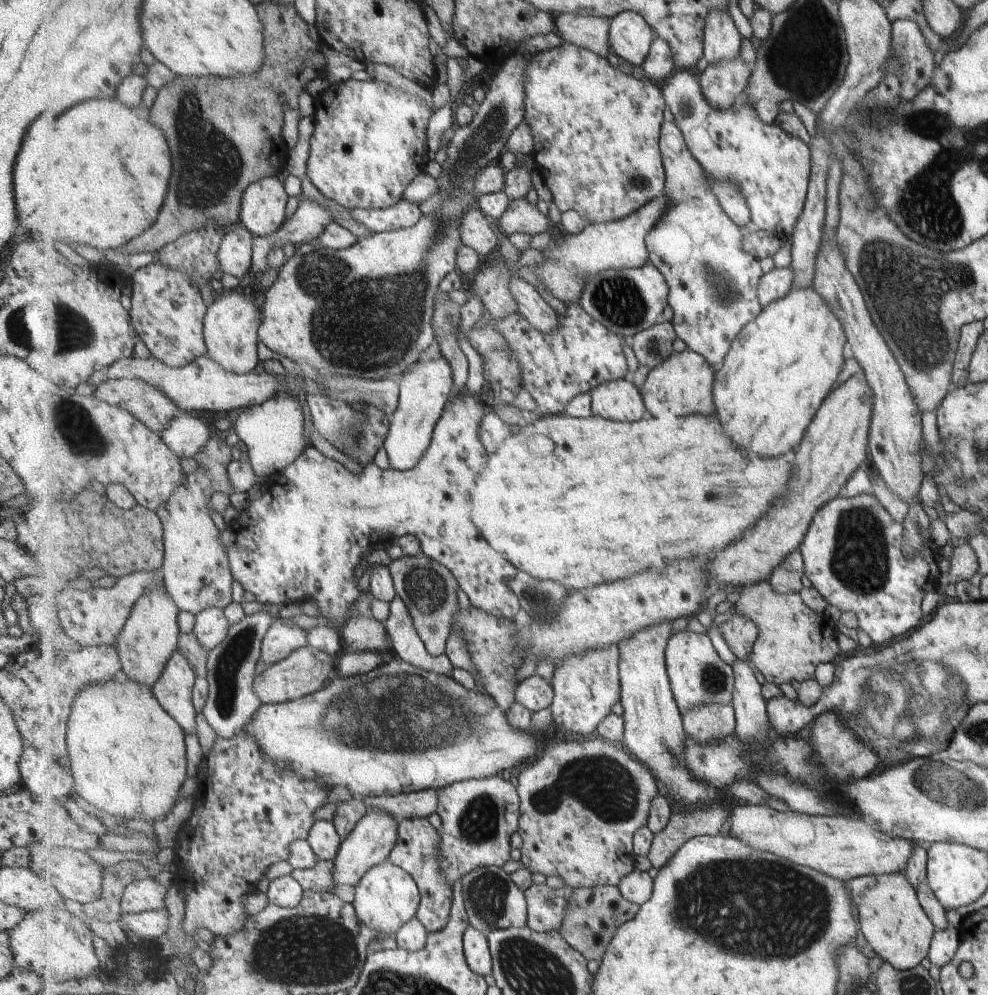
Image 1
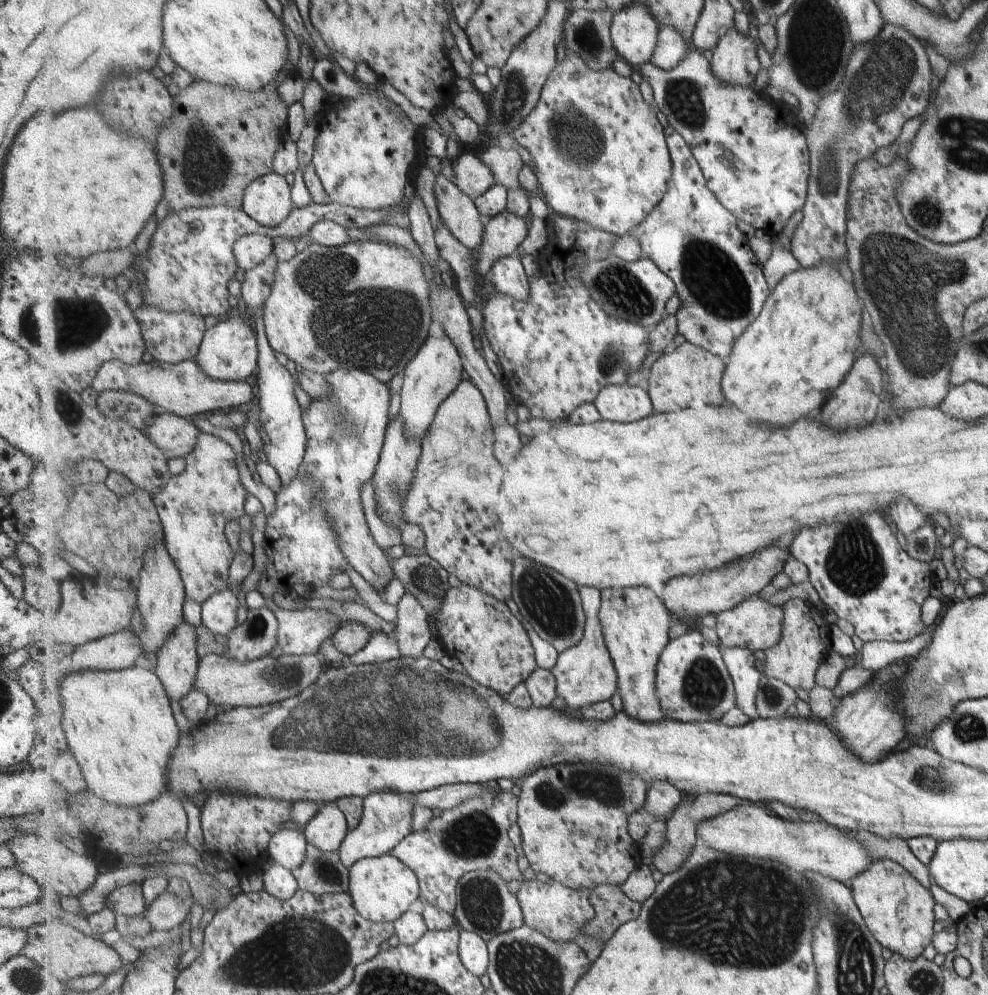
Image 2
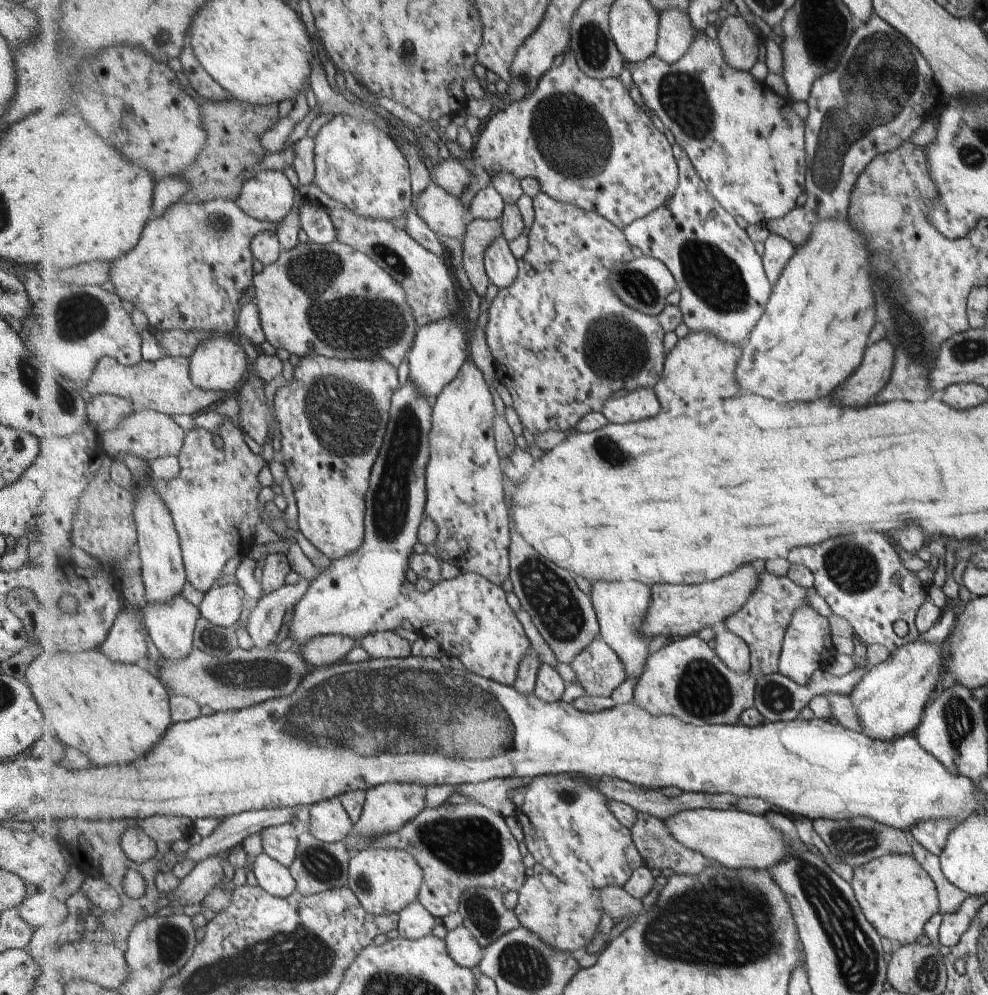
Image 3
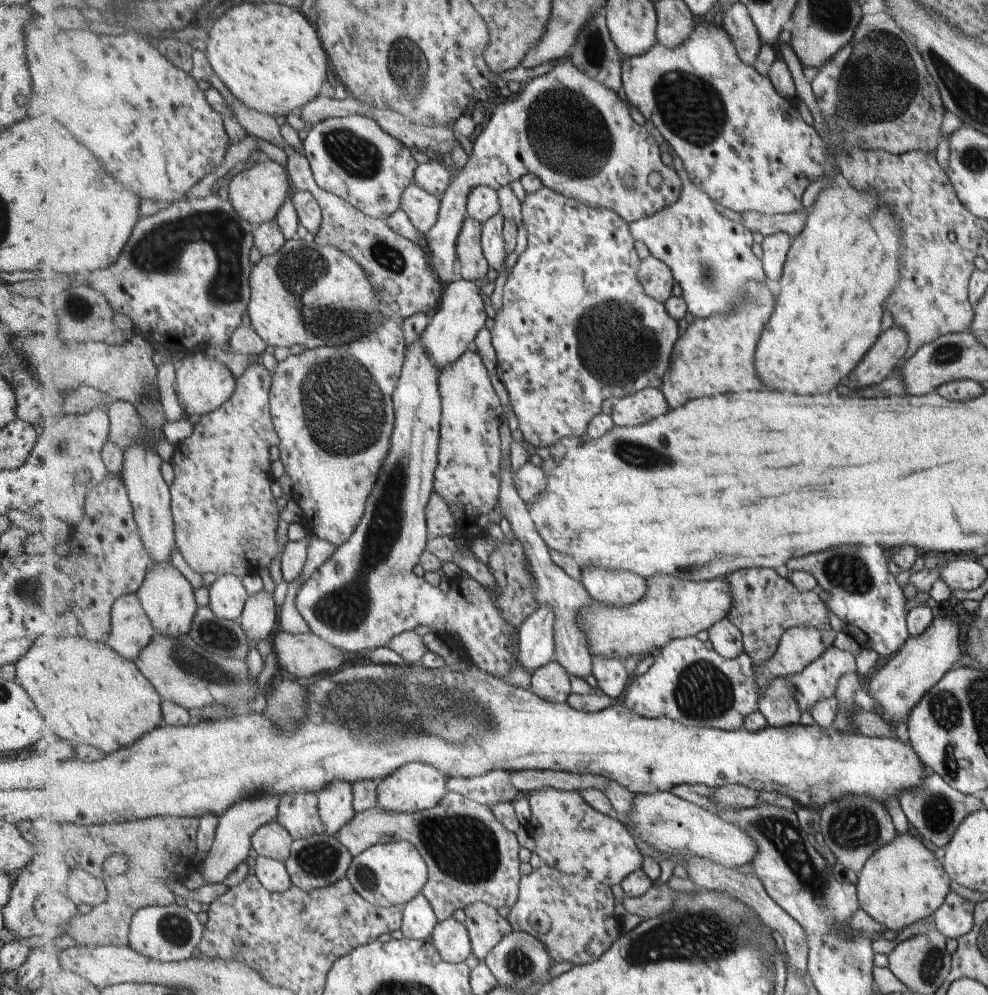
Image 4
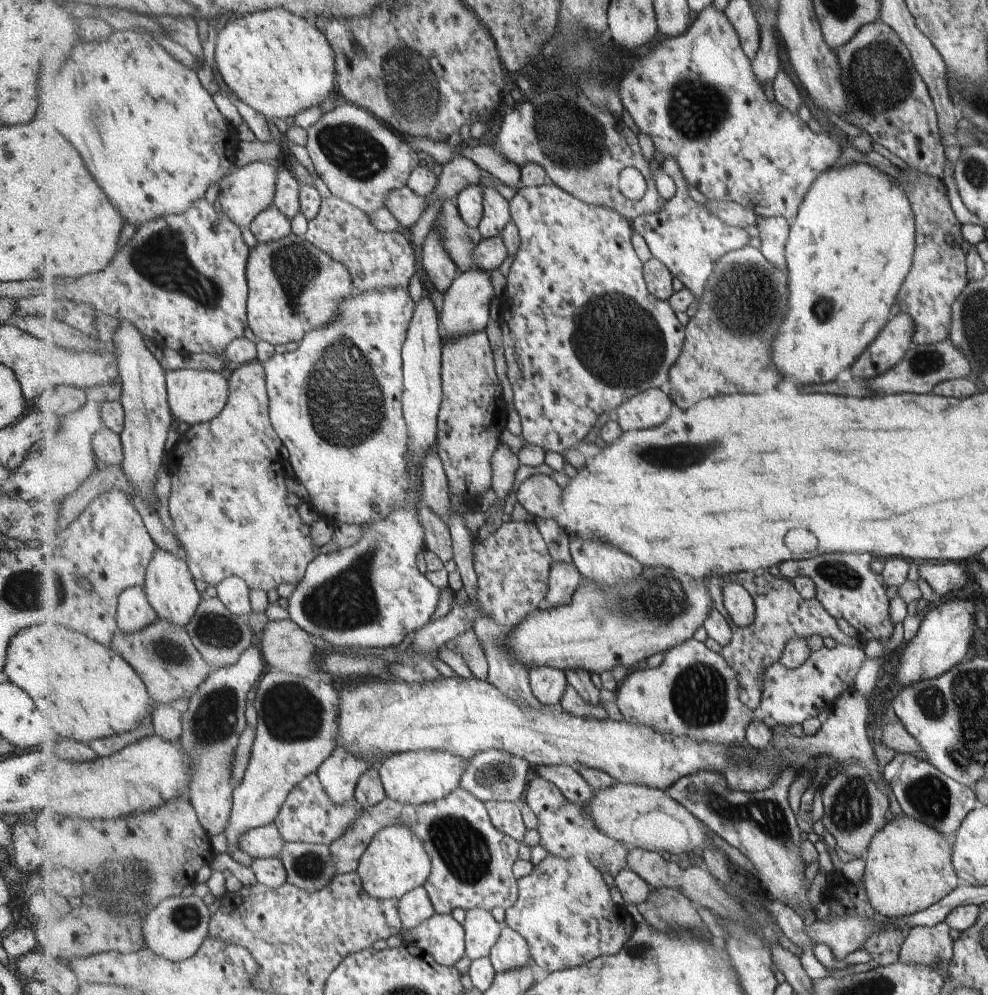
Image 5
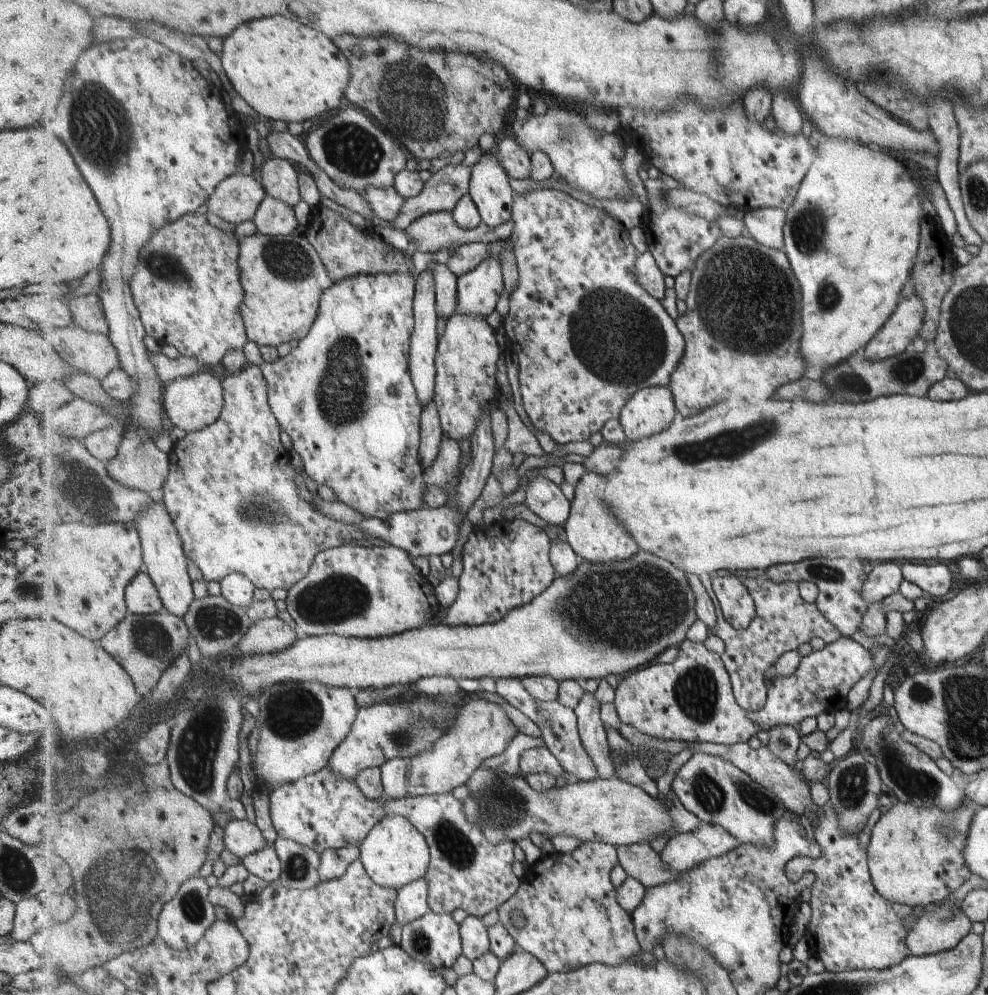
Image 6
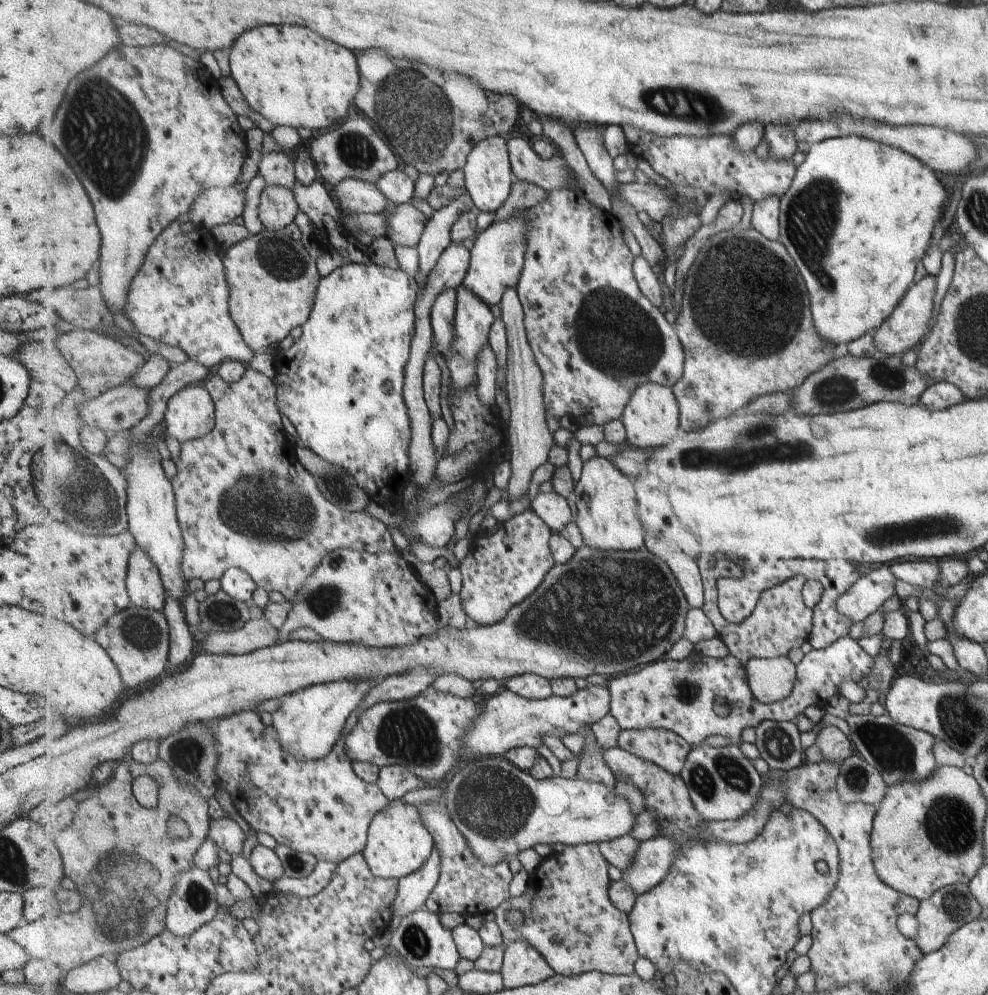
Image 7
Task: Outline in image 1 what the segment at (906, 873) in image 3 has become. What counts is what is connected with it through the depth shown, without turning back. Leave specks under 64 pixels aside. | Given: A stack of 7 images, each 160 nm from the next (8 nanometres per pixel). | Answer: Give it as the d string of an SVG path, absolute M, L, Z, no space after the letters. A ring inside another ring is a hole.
M904 872L857 877L849 882L849 888L859 910L860 928L872 950L897 970L907 970L917 966L928 953L927 942L932 937L933 928L931 928L932 922L929 922L930 918L927 918L926 911L918 901L917 891L907 880Z

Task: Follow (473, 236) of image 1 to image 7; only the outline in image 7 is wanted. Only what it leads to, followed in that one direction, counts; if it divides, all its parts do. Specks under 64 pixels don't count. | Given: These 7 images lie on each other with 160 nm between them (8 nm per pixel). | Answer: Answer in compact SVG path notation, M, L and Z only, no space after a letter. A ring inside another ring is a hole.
M356 178L335 185L334 193L344 213L383 213L391 204L375 183Z

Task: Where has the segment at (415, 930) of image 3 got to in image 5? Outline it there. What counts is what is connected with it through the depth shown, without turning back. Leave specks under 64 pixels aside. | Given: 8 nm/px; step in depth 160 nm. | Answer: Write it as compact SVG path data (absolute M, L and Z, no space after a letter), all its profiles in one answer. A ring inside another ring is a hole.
M423 886L407 893L400 898L399 914L404 926L403 938L408 930L413 930L436 913L434 904L428 895L428 890Z

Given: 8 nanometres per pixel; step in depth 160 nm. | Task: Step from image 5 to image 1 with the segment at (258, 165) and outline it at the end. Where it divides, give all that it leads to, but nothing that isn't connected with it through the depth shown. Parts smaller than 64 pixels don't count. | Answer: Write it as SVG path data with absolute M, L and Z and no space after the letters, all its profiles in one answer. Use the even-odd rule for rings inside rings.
M277 175L255 181L242 196L239 222L254 236L278 232L287 221L289 194Z

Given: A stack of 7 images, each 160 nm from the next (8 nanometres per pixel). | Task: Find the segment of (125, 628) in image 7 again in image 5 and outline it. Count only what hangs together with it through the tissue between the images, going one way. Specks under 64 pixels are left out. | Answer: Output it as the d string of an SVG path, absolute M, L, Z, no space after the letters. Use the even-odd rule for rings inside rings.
M161 618L135 633L120 630L115 635L112 648L140 674L150 698L167 705L177 698L190 700L209 674L215 671L198 651L186 627Z

